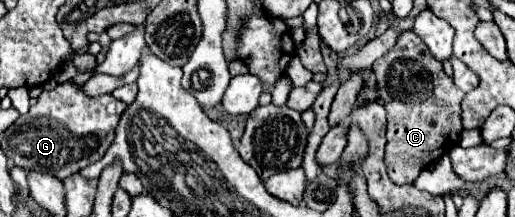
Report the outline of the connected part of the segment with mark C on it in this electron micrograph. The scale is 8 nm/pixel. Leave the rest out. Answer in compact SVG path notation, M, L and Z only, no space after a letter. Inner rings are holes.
M414 31L400 33L396 45L388 53L384 53L380 59L374 61L372 73L376 75L376 87L380 91L380 101L384 103L388 111L388 127L386 127L388 143L386 143L386 155L384 155L388 177L396 185L414 183L416 177L428 165L432 165L436 159L440 159L444 153L448 153L452 147L458 145L458 139L462 133L460 101L464 93L452 83L452 79L444 75L442 63L430 55L428 47L424 47L424 41Z

